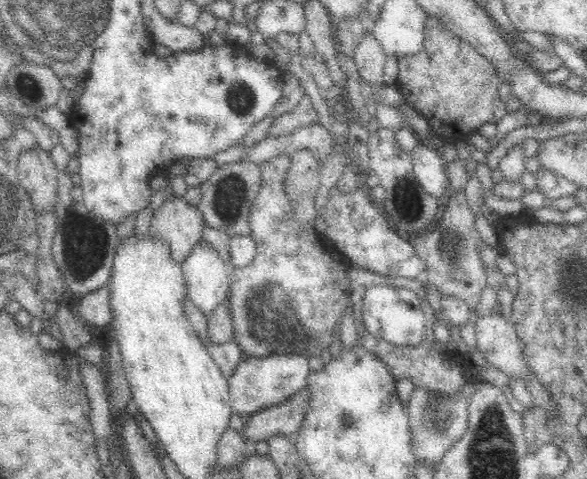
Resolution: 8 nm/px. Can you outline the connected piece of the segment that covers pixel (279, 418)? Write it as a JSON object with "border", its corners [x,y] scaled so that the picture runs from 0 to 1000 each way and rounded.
{"border":[[[518,810],[474,846],[434,858],[416,875],[412,914],[424,935],[440,921],[455,921],[463,908],[503,910],[514,866],[525,854],[525,814]]]}

